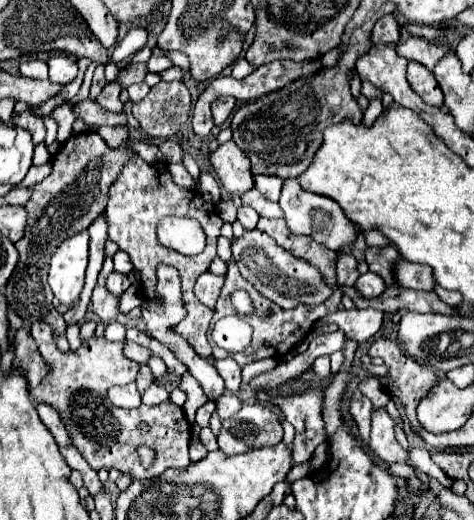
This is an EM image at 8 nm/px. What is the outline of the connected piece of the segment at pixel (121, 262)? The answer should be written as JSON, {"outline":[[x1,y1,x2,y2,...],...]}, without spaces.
{"outline":[[118,250,115,253,115,255,112,257,112,259,114,264,114,271,120,272,126,275,132,271,133,265,126,252]]}

